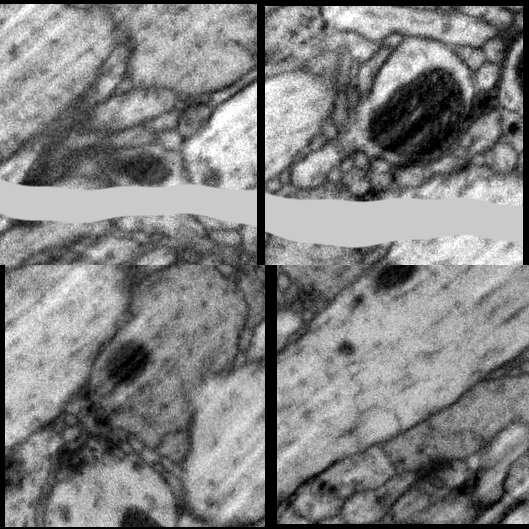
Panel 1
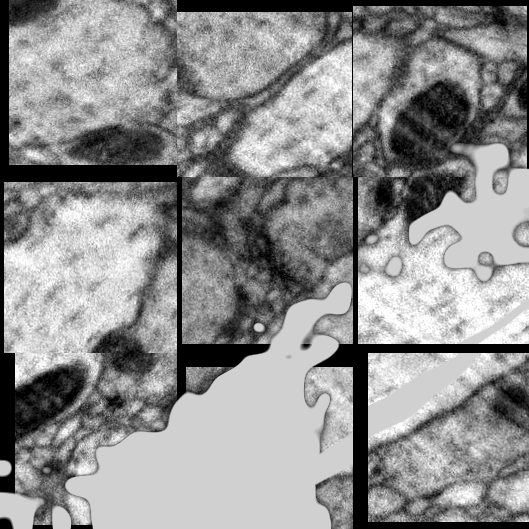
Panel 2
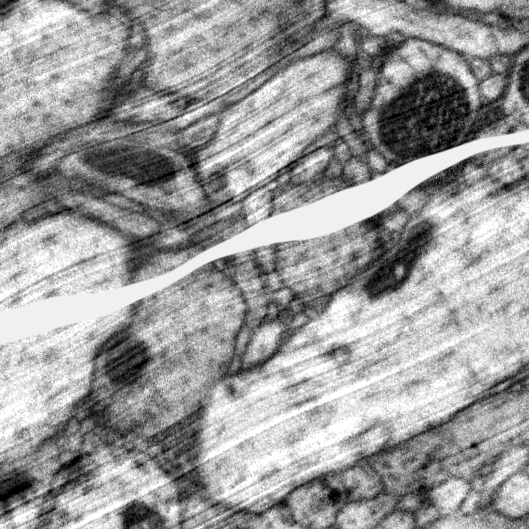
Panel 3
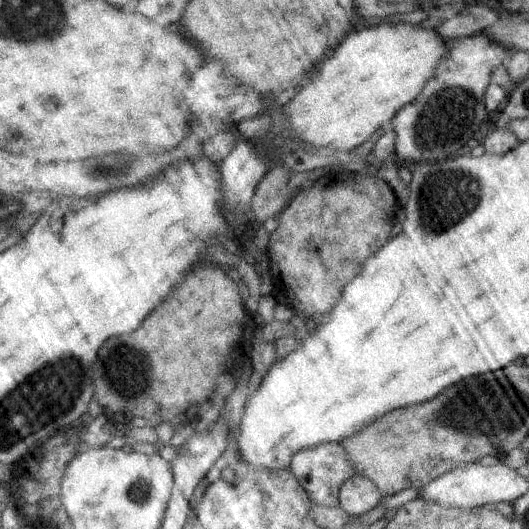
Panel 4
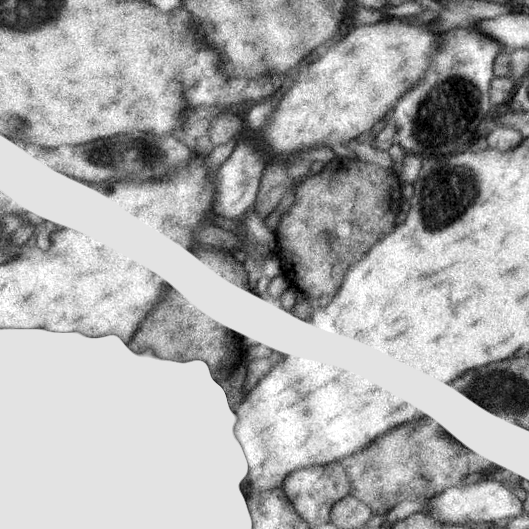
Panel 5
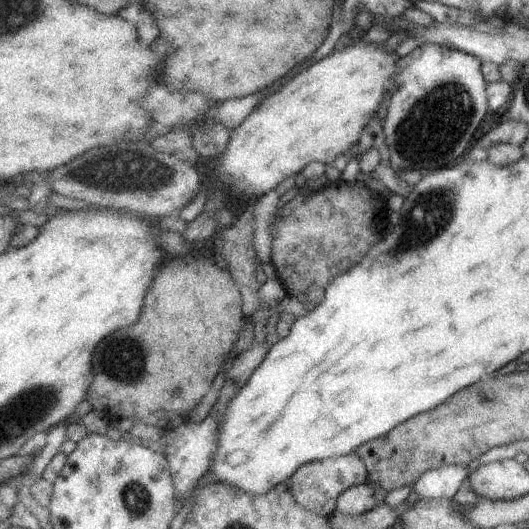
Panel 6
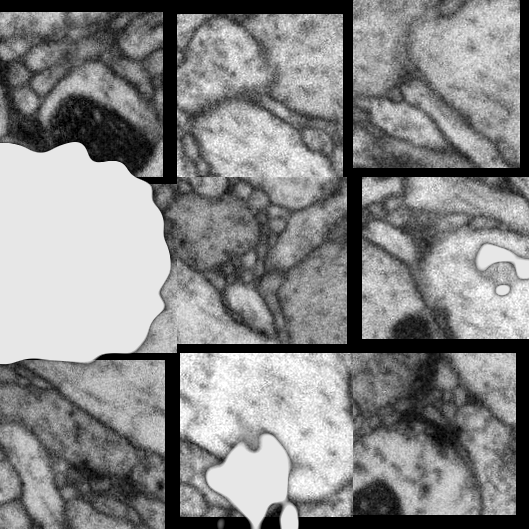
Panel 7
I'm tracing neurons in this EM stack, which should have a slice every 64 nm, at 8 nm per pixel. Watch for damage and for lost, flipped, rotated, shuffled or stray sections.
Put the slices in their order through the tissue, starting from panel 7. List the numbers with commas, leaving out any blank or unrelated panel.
7, 1, 3, 6, 2, 5, 4

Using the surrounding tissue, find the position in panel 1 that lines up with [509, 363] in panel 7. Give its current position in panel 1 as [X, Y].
[9, 390]

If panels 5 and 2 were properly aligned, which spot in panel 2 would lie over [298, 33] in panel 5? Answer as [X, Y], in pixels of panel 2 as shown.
[283, 50]

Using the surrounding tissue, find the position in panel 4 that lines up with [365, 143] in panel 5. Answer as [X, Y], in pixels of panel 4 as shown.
[357, 156]

